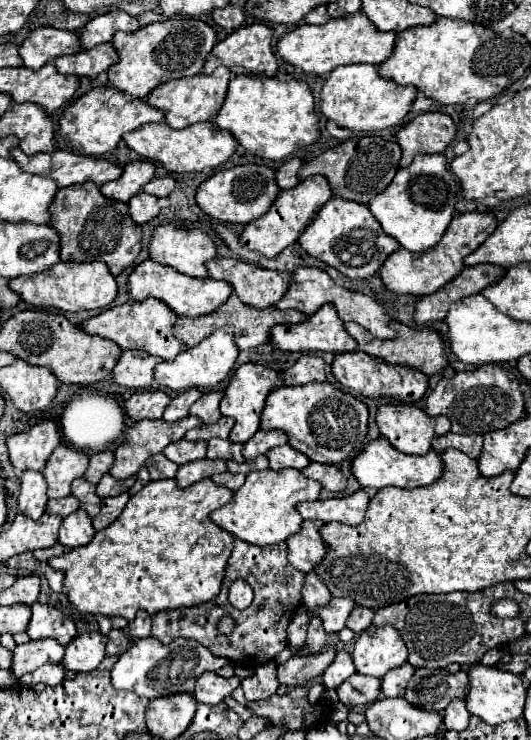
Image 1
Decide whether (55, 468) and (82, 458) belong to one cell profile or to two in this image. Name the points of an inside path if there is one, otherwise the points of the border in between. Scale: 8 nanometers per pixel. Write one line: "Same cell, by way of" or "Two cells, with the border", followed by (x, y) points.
Same cell, by way of (68, 463)

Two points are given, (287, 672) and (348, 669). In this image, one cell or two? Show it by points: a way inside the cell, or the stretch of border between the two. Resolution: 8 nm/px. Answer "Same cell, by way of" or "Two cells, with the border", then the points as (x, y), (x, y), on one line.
Two cells, with the border (322, 676), (322, 673), (324, 673), (326, 667), (330, 665), (330, 663), (334, 660), (334, 657), (337, 653), (337, 649)

